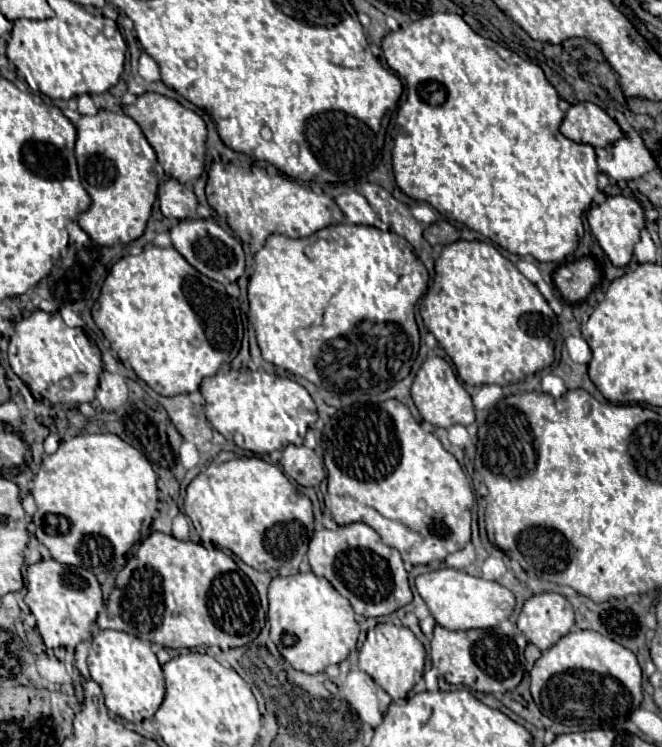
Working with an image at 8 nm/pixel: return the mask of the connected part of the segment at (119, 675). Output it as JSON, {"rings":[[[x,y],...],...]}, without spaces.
{"rings":[[[100,630],[90,642],[90,678],[102,688],[106,708],[128,722],[142,722],[154,716],[164,700],[164,674],[150,642],[118,630]]]}

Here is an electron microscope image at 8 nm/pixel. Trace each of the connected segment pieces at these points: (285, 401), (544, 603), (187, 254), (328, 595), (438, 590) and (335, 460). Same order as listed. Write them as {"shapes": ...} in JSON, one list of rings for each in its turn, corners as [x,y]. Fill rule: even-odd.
{"shapes":[[[[240,368],[204,378],[200,392],[206,400],[206,418],[212,428],[226,440],[234,440],[242,450],[254,454],[284,450],[288,444],[300,446],[308,426],[318,418],[314,400],[298,382],[266,374],[264,370],[252,372],[248,368]]],[[[554,592],[528,598],[518,616],[518,628],[541,651],[552,648],[574,626],[572,604]]],[[[182,220],[170,230],[172,246],[204,276],[230,284],[236,282],[244,274],[244,250],[240,240],[222,230],[214,220]]],[[[308,572],[292,576],[276,576],[268,588],[268,622],[270,640],[276,644],[278,652],[300,672],[318,674],[330,664],[340,664],[356,646],[358,622],[354,620],[354,610],[350,602],[340,596],[328,580]]],[[[442,568],[416,576],[416,590],[430,608],[430,614],[436,618],[436,622],[448,630],[494,628],[514,612],[514,594],[508,588],[454,568]]],[[[386,400],[386,402],[380,402],[380,404],[354,404],[354,406],[340,408],[324,428],[322,450],[324,450],[324,464],[326,464],[326,470],[328,470],[328,494],[330,494],[330,502],[332,502],[330,510],[332,510],[332,518],[336,520],[338,526],[346,526],[346,524],[354,524],[354,522],[368,524],[370,528],[374,528],[378,532],[378,536],[382,538],[382,542],[386,546],[396,548],[400,552],[402,560],[410,562],[412,566],[424,566],[424,564],[430,564],[434,560],[442,562],[448,554],[462,550],[470,542],[470,520],[472,520],[472,508],[475,501],[472,486],[470,486],[464,470],[460,468],[458,460],[442,448],[440,440],[434,434],[422,430],[422,426],[412,418],[410,410],[402,402]]]]}

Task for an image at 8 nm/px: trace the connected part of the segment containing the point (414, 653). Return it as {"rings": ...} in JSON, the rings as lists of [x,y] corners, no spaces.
{"rings":[[[376,624],[368,630],[368,638],[360,650],[360,670],[364,670],[378,686],[382,686],[392,700],[406,698],[412,686],[422,678],[426,650],[422,642],[404,626]]]}

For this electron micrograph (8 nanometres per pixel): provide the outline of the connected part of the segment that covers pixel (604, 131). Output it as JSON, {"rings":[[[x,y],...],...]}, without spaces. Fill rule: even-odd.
{"rings":[[[578,102],[570,106],[560,124],[560,132],[568,140],[584,142],[594,148],[614,144],[622,136],[616,120],[592,102]]]}

